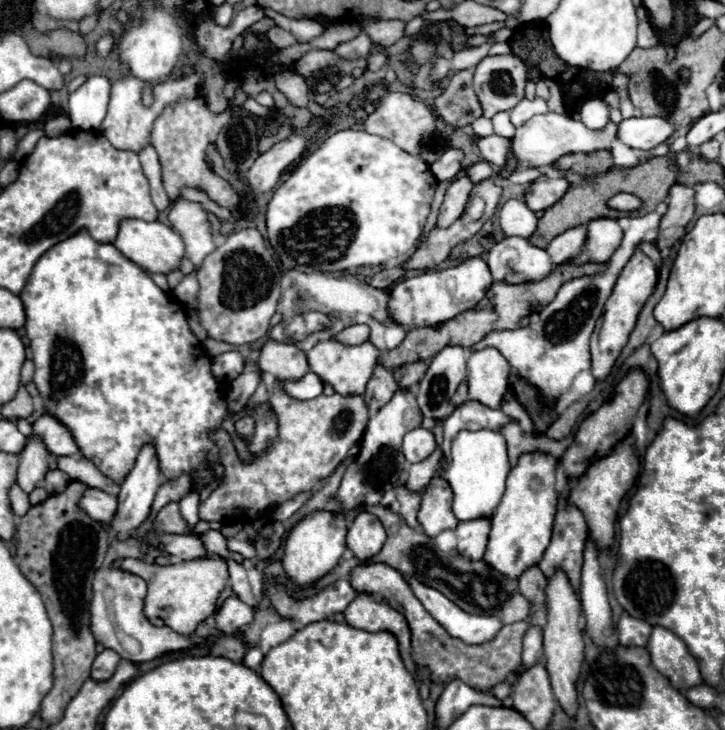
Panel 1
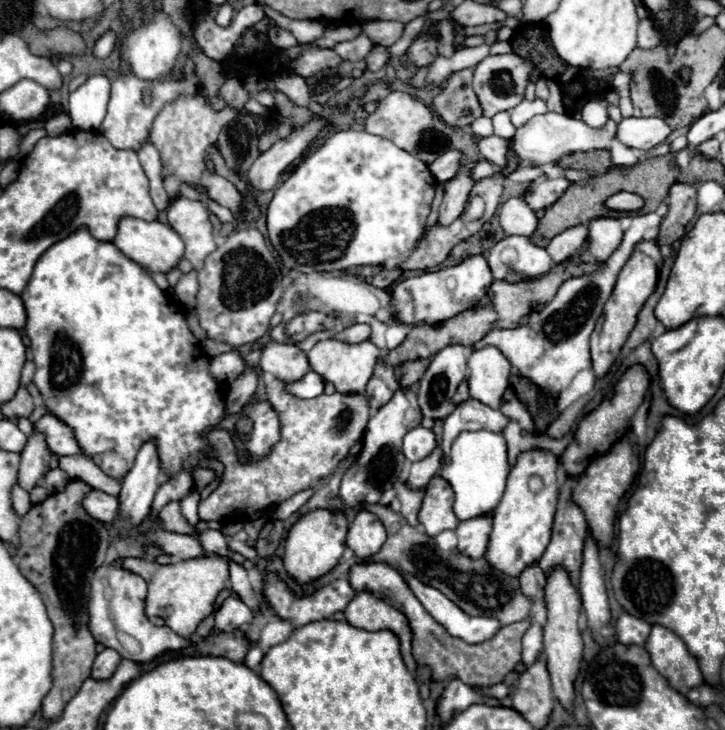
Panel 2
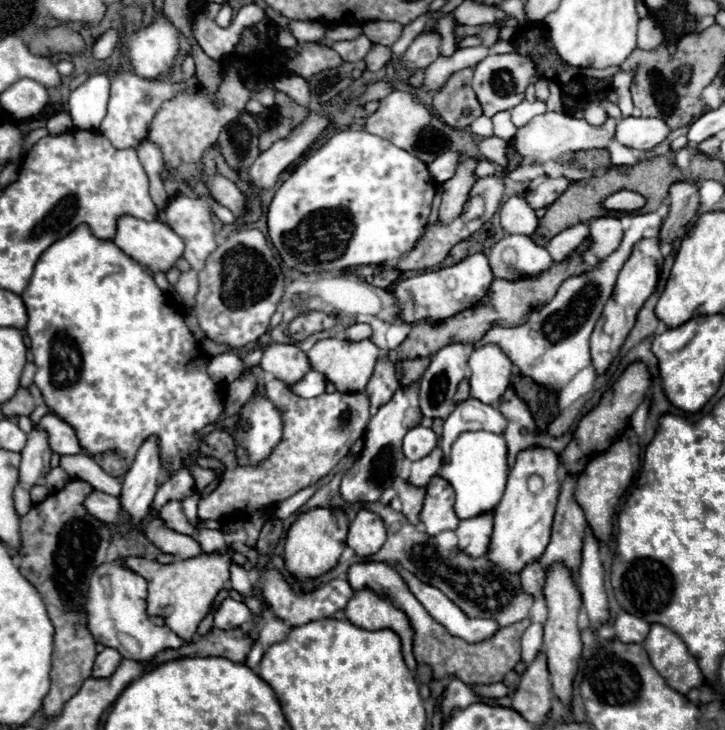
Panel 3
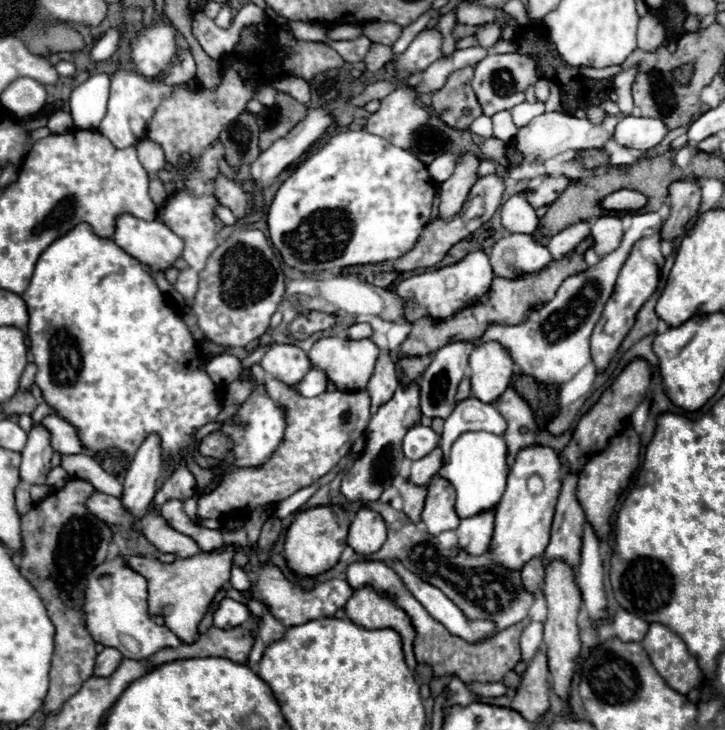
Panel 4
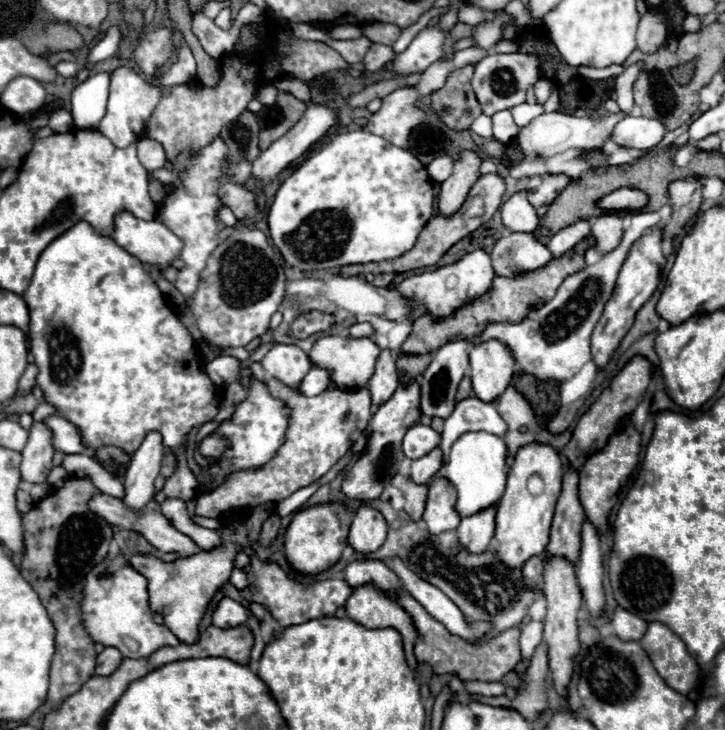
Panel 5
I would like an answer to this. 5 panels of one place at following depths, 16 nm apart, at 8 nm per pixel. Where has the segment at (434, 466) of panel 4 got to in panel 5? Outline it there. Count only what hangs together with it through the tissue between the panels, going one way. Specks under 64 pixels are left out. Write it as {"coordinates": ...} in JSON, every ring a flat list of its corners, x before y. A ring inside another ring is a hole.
{"coordinates":[[434,448,432,452,428,452,426,456,418,458,412,462,412,472,410,478,418,484,428,484,430,478,440,470,442,466,442,450]]}

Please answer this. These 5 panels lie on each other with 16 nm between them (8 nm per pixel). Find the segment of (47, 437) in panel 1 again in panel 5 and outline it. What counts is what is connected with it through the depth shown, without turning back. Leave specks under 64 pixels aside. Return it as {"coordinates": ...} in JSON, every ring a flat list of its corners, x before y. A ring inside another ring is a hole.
{"coordinates":[[50,416,44,422,54,432,54,448,56,450,62,450,64,454,78,454,78,452,88,454,90,452,90,448,82,442,80,430,64,416]]}

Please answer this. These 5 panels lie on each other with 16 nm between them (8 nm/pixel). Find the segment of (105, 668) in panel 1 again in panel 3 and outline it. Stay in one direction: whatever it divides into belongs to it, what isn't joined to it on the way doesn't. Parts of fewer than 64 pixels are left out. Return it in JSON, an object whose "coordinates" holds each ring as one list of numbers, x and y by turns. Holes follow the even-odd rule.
{"coordinates":[[104,648,98,656,96,656,96,664,94,664,94,674,96,678,108,678,114,674,114,670,118,668,122,656,120,652,116,652,114,648]]}

